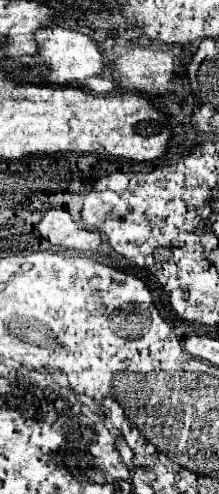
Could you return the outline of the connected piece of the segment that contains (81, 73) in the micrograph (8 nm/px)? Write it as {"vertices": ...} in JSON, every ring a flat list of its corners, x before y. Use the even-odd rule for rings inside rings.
{"vertices":[[51,26,37,32,37,42,39,42,39,54,45,58,45,64,51,68,49,74,45,76,47,82,53,84,83,82,85,78,99,76,105,70,105,62,97,48,97,42,83,32,71,32,61,26]]}

